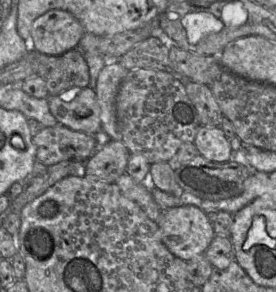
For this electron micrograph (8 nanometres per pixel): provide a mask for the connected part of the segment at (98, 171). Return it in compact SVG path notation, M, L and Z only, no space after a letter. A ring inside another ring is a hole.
M109 140L100 144L83 164L83 175L98 178L104 182L114 182L126 173L130 152L119 140Z

